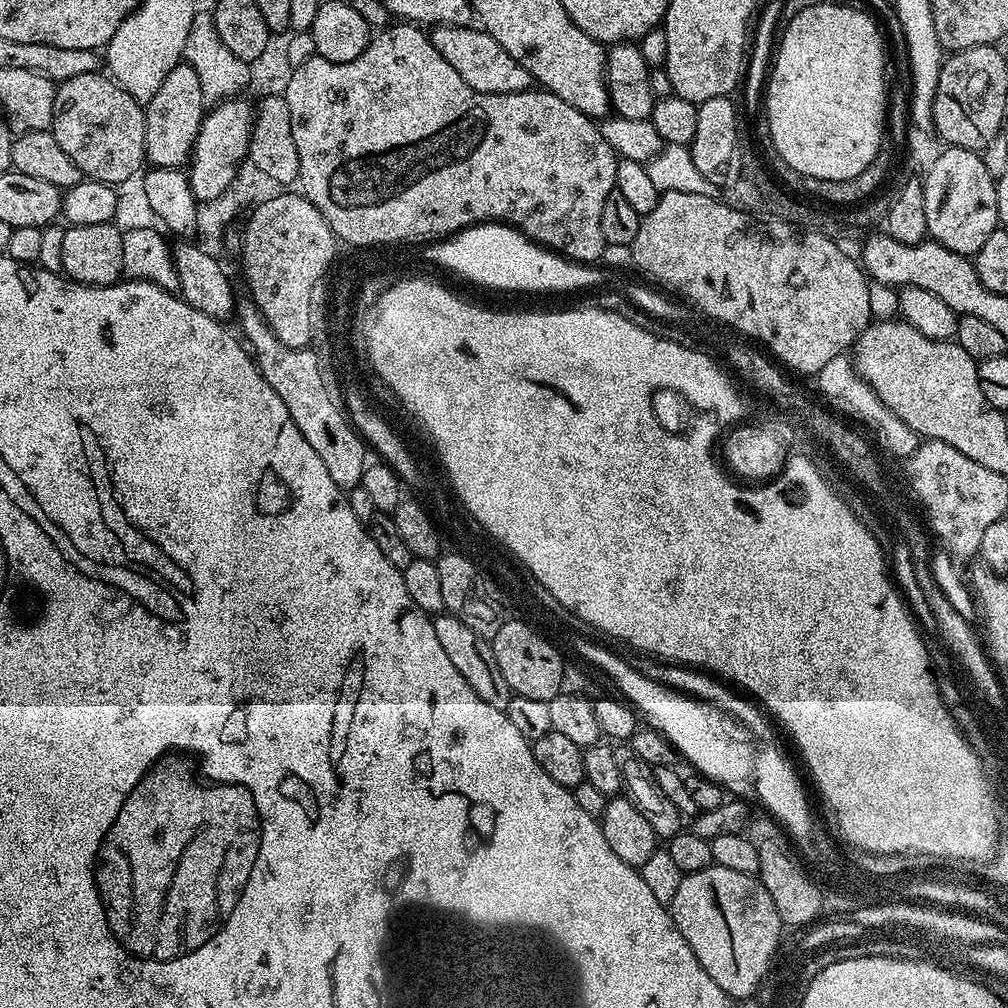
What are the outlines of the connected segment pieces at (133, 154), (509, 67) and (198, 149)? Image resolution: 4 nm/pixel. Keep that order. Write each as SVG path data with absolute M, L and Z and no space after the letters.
M91 72L78 74L78 78L63 80L56 89L50 131L58 146L62 146L66 154L70 154L74 166L78 166L81 177L117 186L135 177L145 167L144 108L141 101L135 100L126 89L112 79L111 75Z
M435 25L429 36L432 45L442 54L442 58L445 58L461 75L462 80L478 93L522 93L533 87L534 81L530 70L515 62L492 35L479 27Z
M244 98L223 100L205 115L200 133L196 136L196 145L192 147L190 161L192 192L197 201L209 202L219 198L234 182L241 165L249 159L253 119L253 105L248 105Z

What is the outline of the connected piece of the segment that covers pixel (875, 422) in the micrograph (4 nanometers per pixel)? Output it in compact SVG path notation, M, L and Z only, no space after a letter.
M847 355L830 358L830 362L826 362L826 366L822 366L822 370L815 373L814 380L820 383L820 392L828 399L824 399L827 407L832 412L859 425L881 453L884 451L888 456L901 456L901 458L915 454L916 447L922 442L922 437L914 430L910 430L910 426L906 426L906 422L902 422L898 414L894 414L884 405L882 398L878 398L878 394L874 394L872 387L856 373L855 363Z

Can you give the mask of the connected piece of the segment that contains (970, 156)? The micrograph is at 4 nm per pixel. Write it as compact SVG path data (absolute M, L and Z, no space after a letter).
M951 146L943 150L945 152L936 152L931 157L932 165L922 176L928 236L946 246L946 250L972 258L978 250L982 250L986 238L994 234L1000 222L996 180L990 170L986 170L981 153Z

